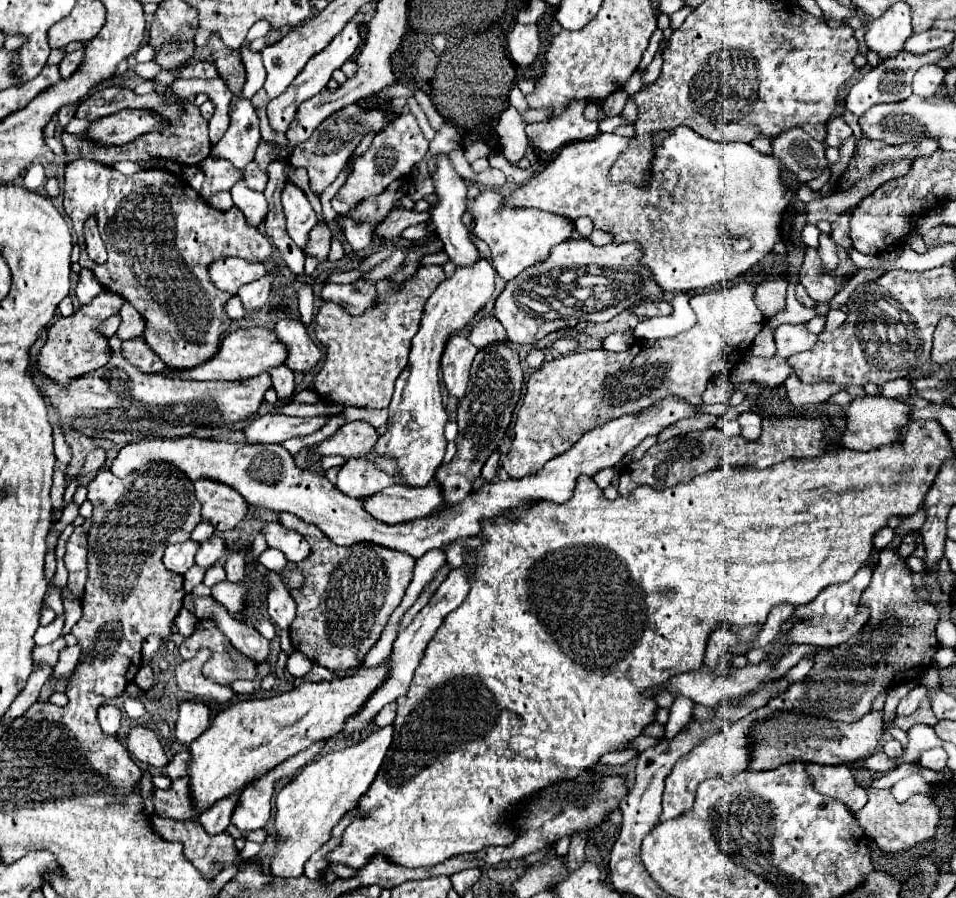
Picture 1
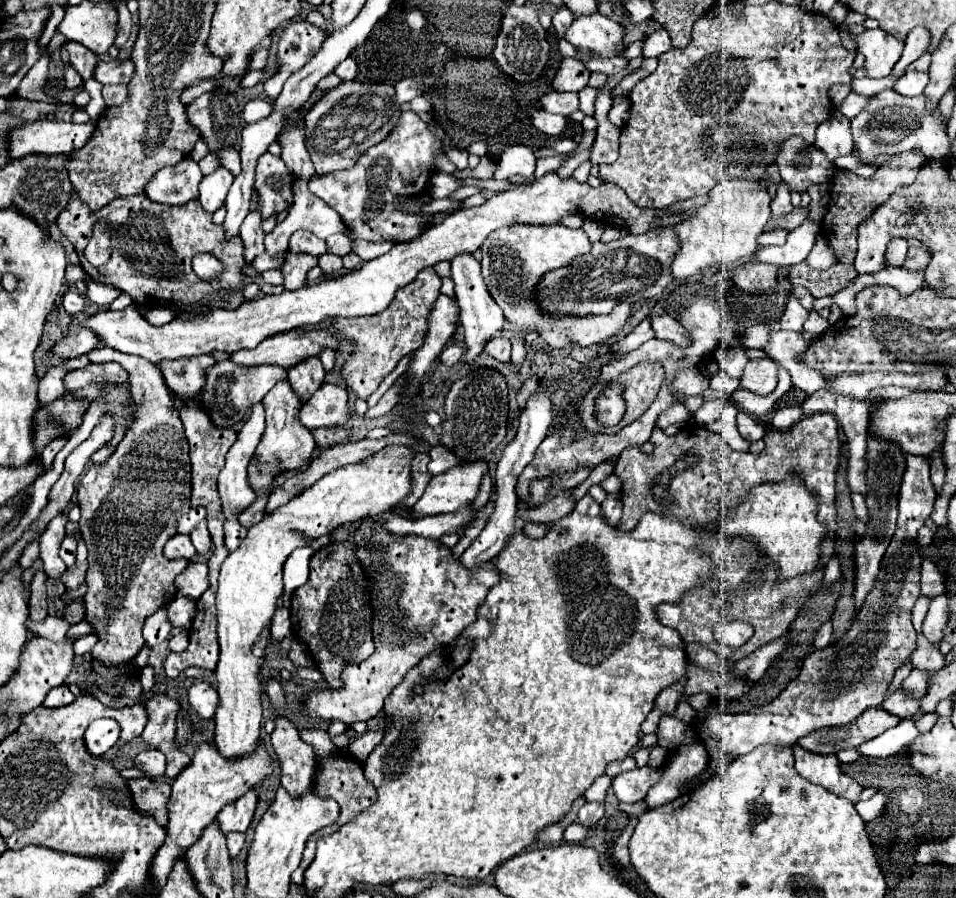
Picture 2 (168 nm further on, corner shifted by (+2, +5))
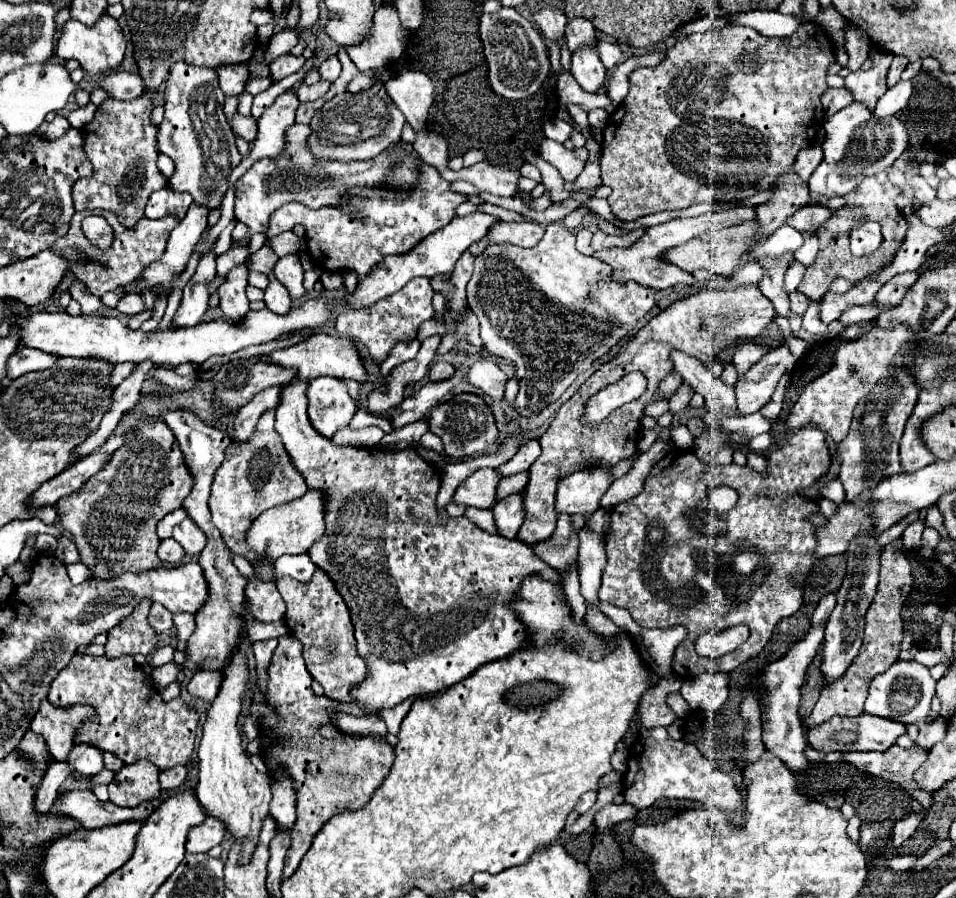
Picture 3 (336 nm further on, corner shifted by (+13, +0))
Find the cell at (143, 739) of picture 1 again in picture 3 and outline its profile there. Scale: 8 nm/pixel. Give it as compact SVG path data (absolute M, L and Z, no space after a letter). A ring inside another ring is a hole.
M144 759L134 765L124 765L108 785L110 801L120 807L136 807L144 801L160 797L162 787L158 775L158 767Z

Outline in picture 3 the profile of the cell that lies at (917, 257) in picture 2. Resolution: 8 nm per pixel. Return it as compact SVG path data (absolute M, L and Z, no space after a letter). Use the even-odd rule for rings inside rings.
M908 271L908 273L900 273L896 277L892 277L886 285L882 285L882 289L878 291L874 305L882 307L882 309L890 309L896 307L904 295L908 293L908 289L916 283L918 279L918 271Z

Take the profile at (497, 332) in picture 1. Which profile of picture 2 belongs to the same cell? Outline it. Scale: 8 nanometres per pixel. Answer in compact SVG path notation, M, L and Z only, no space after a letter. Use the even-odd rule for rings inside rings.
M495 336L491 338L491 342L487 342L485 352L501 362L509 362L511 358L511 342L505 336Z

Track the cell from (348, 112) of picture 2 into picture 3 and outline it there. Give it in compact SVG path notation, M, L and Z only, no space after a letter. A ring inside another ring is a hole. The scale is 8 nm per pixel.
M374 85L360 93L342 93L326 101L310 121L312 135L308 139L312 155L334 161L364 161L382 153L388 145L400 141L406 119L392 103L384 85Z

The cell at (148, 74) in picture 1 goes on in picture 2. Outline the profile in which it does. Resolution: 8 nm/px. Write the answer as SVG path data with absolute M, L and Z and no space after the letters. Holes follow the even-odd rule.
M97 60L93 78L101 84L127 84L135 72L135 64L131 60Z

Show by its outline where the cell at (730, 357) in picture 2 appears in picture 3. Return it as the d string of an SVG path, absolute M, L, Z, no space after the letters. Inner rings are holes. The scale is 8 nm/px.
M672 351L672 361L676 373L692 385L694 391L702 393L706 399L706 409L710 413L728 413L736 409L736 395L734 387L728 387L722 383L722 379L714 377L712 371L702 365L698 359L682 353L682 351Z

